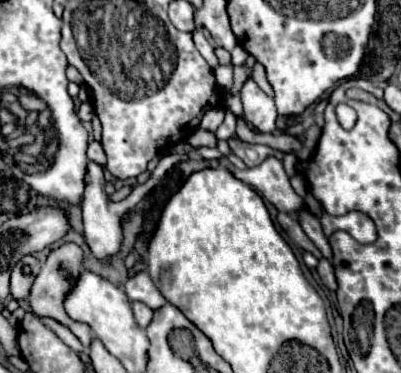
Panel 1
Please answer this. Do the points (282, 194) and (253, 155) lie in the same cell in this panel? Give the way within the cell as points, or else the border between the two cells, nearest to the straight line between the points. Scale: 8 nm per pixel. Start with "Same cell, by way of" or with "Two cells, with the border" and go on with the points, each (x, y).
Two cells, with the border (247, 167), (253, 168), (259, 166), (260, 164), (262, 164), (262, 162), (264, 162), (264, 160), (267, 160), (271, 157), (283, 161)

